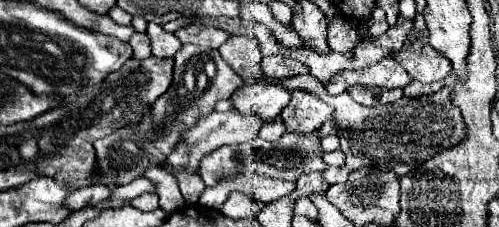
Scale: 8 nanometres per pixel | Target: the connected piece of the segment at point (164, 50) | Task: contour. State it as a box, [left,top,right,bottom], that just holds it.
[146,22,182,58]

